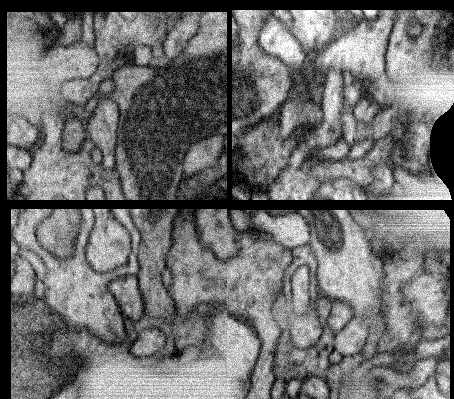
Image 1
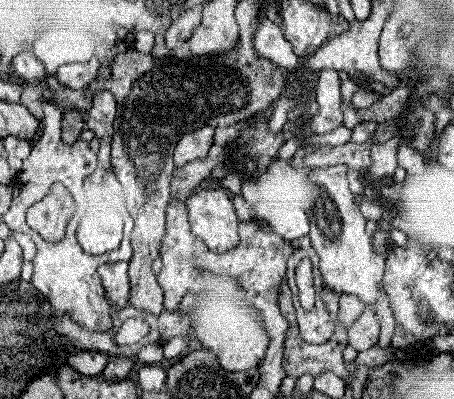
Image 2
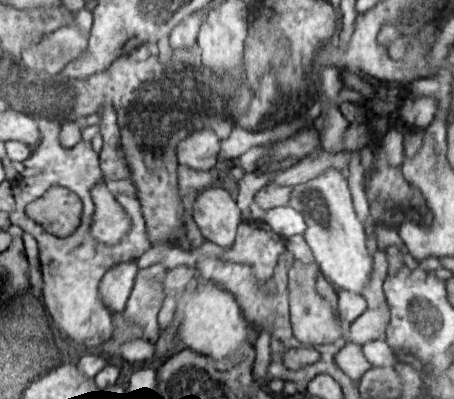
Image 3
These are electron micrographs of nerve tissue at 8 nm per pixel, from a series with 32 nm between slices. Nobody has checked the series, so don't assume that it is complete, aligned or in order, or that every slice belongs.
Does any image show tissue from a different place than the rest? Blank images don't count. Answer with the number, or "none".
none

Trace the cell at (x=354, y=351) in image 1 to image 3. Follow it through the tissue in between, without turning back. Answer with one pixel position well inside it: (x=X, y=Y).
(x=370, y=326)

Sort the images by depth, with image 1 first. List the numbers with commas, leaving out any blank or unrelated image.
1, 2, 3

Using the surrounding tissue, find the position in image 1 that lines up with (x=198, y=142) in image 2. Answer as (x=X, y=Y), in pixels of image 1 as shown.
(x=207, y=150)

